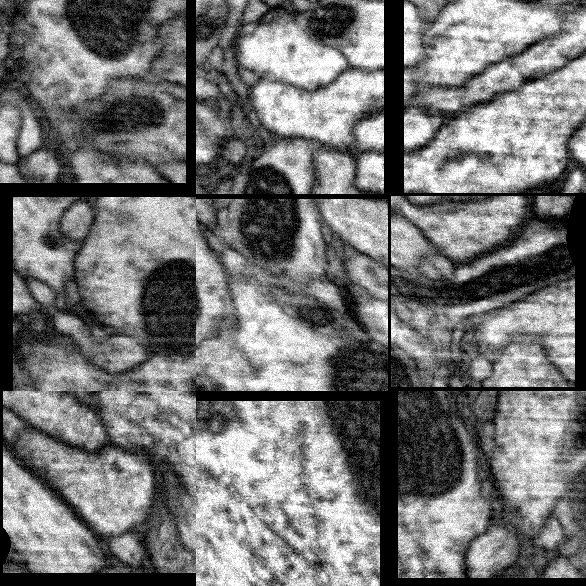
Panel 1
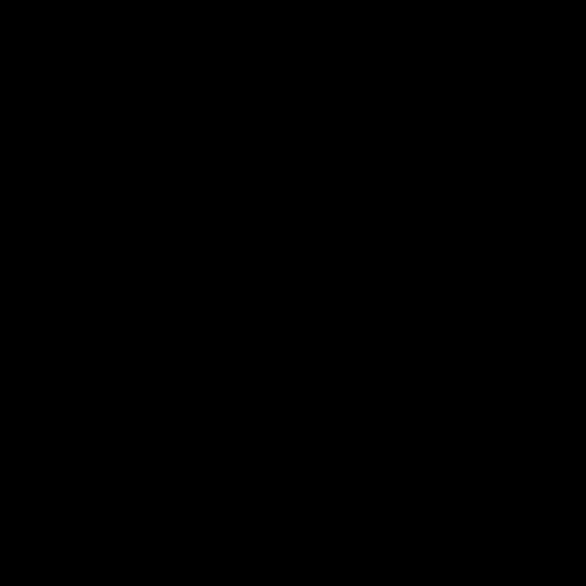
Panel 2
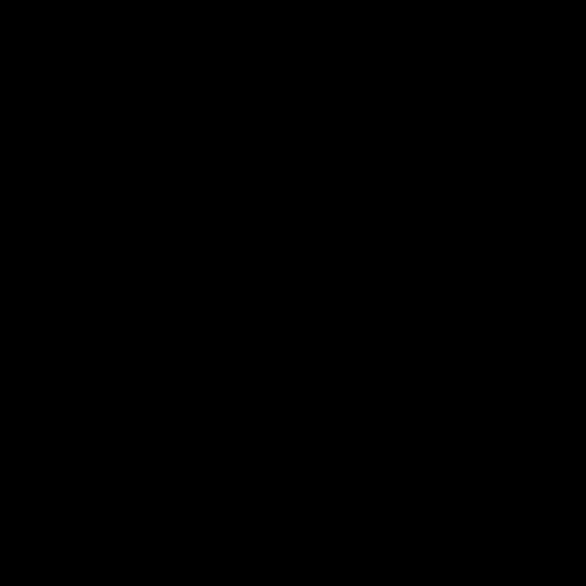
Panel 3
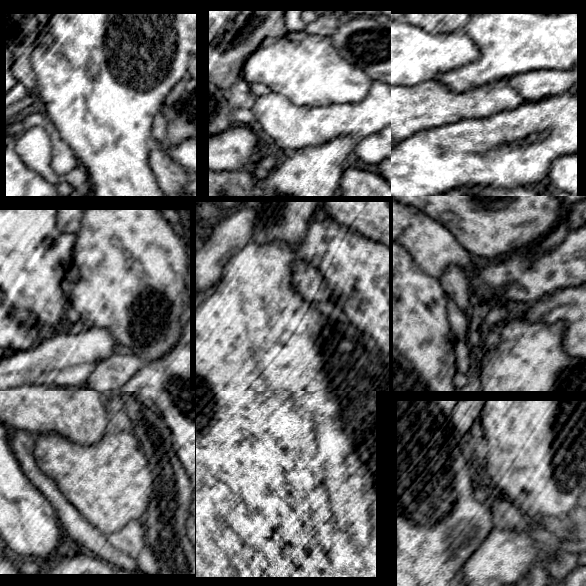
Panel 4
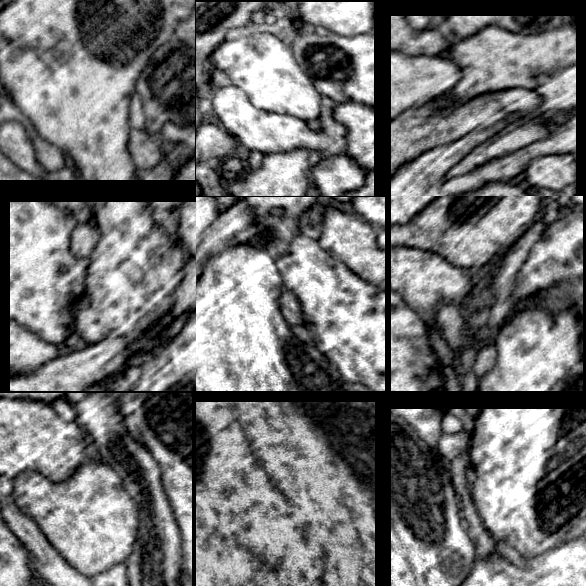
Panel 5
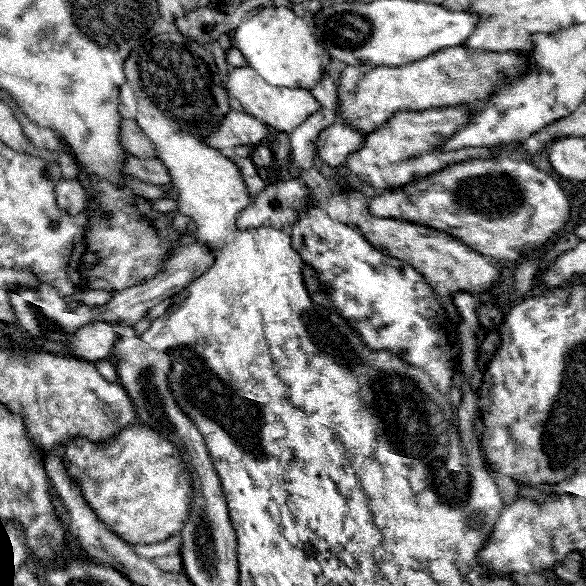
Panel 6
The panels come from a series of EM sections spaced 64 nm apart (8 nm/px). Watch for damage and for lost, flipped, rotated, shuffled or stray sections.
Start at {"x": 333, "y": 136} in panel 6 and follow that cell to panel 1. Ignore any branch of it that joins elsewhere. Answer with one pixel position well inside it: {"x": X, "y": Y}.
{"x": 413, "y": 129}

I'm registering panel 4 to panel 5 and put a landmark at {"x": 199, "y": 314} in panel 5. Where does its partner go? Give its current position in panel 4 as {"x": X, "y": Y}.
{"x": 217, "y": 310}

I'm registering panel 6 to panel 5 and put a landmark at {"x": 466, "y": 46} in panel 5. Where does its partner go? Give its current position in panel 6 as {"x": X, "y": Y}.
{"x": 474, "y": 1}

